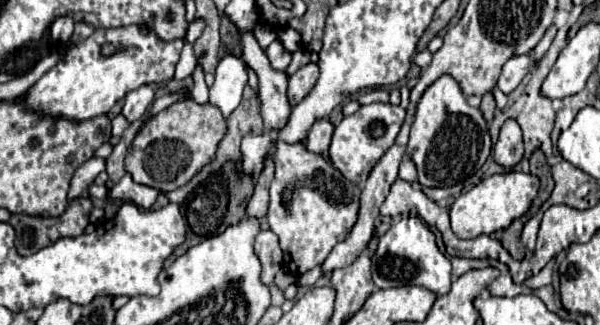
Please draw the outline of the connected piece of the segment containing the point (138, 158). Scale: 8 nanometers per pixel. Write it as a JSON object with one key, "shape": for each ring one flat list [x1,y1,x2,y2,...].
{"shape":[[192,99,174,103,146,121,138,131,130,153,126,155,126,171,134,177,136,183,152,185,162,193,174,191,188,183,208,161,212,161,224,133,226,121,220,117,220,109,214,105,200,105]]}

